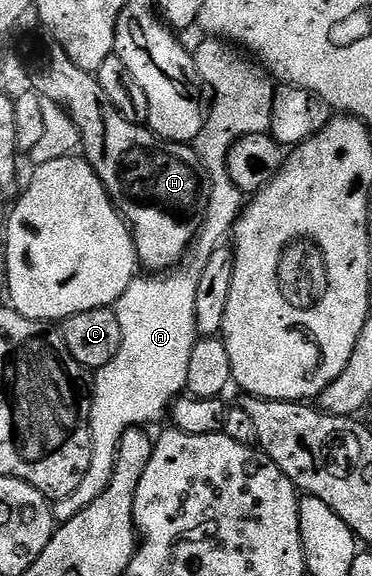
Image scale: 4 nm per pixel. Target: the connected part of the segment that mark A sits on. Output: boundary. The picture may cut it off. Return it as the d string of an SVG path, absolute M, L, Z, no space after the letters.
M206 40L210 42L202 42L198 46L198 50L193 51L193 58L199 68L199 74L203 81L208 84L209 89L212 91L212 105L209 109L209 118L203 126L203 130L200 132L197 139L192 143L194 150L198 154L198 161L202 163L205 173L209 175L208 182L208 197L206 200L206 208L204 211L204 217L202 225L198 231L198 237L195 238L193 247L188 257L177 268L169 272L158 272L153 276L146 276L150 278L142 278L143 276L135 276L128 284L128 288L123 294L121 294L117 302L113 305L113 310L116 312L116 316L120 320L120 352L116 352L116 356L111 360L103 370L97 371L92 378L92 397L90 399L90 431L92 432L92 460L88 464L88 472L84 472L84 480L80 480L80 488L76 488L76 492L72 492L72 496L64 496L57 499L53 503L52 509L54 511L55 523L61 524L72 520L72 516L77 516L79 512L84 512L84 508L88 508L88 504L92 504L92 500L96 500L96 496L100 496L100 492L104 492L104 488L108 488L108 484L112 480L112 472L114 471L114 461L116 460L116 452L118 451L118 445L120 444L120 436L124 436L124 432L128 432L134 426L140 426L143 428L149 427L149 422L158 422L161 418L167 417L168 411L174 404L174 399L179 397L186 390L186 381L188 380L188 359L192 356L192 348L195 342L198 341L199 335L196 326L196 313L195 313L195 301L196 301L196 288L197 281L200 280L204 266L208 262L208 256L212 256L212 252L218 247L219 244L225 243L227 239L231 237L232 231L238 221L238 215L242 213L244 209L244 195L242 191L236 188L236 184L232 184L232 180L228 176L226 171L226 161L230 155L230 150L236 145L239 140L245 134L264 134L270 129L270 121L272 120L272 112L274 111L274 91L276 89L276 82L273 77L268 73L265 66L259 64L257 61L251 60L249 62L247 55L243 53L241 49L235 48L229 41L226 40Z

